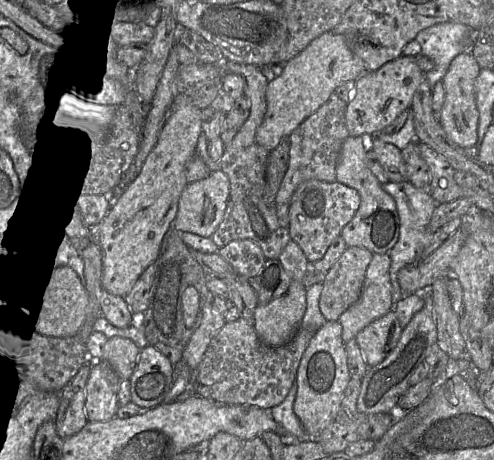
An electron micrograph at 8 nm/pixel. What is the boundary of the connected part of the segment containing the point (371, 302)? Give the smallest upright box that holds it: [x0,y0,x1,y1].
[338,253,393,343]

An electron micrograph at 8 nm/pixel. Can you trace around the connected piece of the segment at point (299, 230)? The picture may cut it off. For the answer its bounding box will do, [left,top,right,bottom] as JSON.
[289,180,360,263]

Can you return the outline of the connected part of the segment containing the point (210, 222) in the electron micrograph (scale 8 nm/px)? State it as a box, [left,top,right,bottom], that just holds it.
[170,171,229,237]

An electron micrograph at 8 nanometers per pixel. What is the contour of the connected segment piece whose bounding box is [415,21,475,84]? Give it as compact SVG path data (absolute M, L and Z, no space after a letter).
M453 21L430 26L417 34L415 40L421 46L421 55L434 63L434 68L425 74L429 84L443 79L457 55L471 52L474 35L468 26Z

